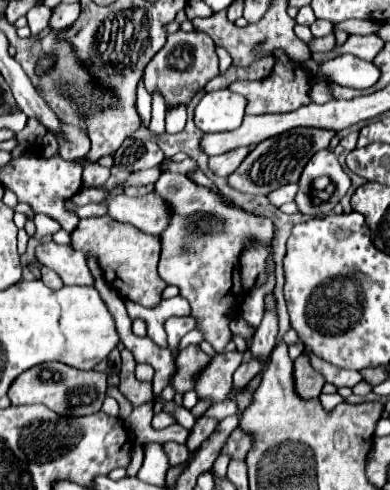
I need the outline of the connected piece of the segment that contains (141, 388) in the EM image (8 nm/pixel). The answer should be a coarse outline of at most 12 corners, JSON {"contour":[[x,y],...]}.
{"contour":[[121,350],[119,390],[133,406],[153,400],[149,382],[135,378],[135,360]]}

